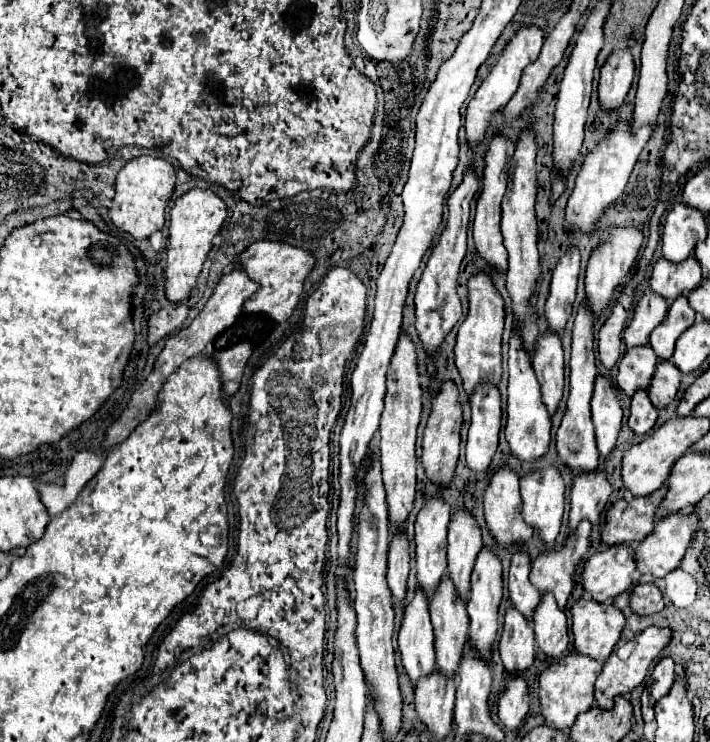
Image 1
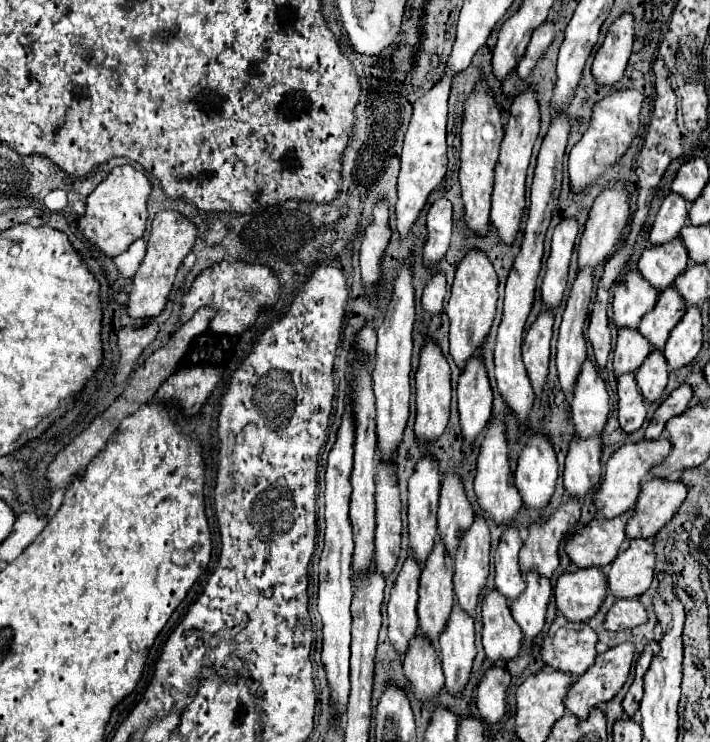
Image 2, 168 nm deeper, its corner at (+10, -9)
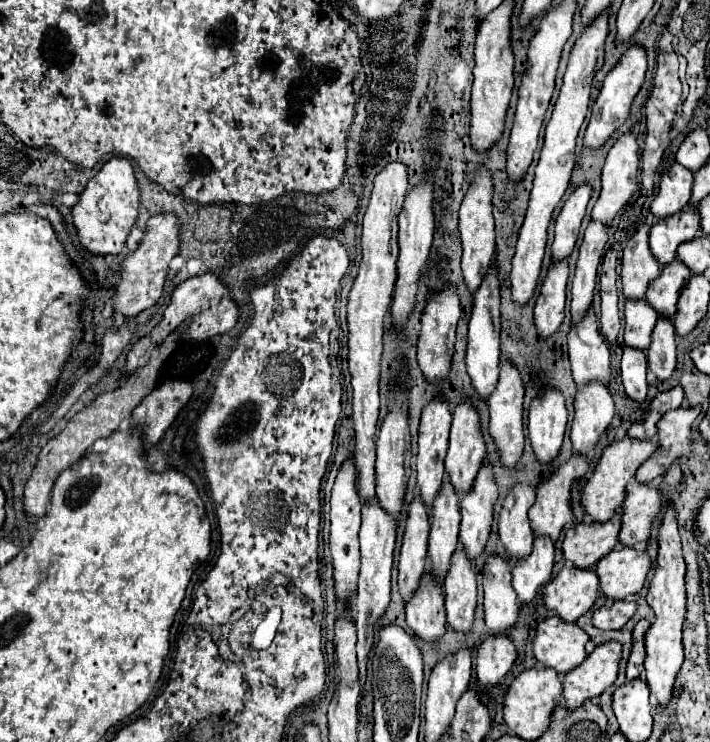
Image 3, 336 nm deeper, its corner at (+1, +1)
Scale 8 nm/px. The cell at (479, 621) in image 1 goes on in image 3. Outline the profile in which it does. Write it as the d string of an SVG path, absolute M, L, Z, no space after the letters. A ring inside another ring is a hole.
M484 461L478 471L478 477L474 479L474 489L470 489L466 497L460 497L460 543L464 545L464 551L470 559L476 559L482 553L490 537L492 511L496 499L498 487L494 481L492 465Z

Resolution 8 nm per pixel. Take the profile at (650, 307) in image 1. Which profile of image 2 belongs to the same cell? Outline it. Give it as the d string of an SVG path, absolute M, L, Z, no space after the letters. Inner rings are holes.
M629 271L625 279L613 291L613 321L615 327L637 329L643 315L653 311L657 303L657 291L645 283L639 271Z

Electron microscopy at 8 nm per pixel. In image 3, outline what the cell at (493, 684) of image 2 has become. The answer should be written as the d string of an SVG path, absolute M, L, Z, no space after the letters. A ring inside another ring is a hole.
M506 633L490 635L482 641L476 655L476 675L482 685L494 687L510 671L516 659L516 647Z

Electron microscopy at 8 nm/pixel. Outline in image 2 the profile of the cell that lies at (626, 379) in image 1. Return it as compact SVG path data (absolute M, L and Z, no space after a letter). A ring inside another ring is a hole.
M619 329L617 345L615 345L615 357L613 357L613 371L615 377L623 373L637 373L641 363L651 353L649 341L639 331L631 329Z

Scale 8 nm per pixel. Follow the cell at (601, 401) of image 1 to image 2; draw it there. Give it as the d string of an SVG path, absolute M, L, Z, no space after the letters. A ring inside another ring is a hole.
M587 359L579 373L575 397L571 403L571 419L575 423L575 431L585 439L591 435L601 435L607 425L607 415L609 399L605 383L597 373L595 363Z

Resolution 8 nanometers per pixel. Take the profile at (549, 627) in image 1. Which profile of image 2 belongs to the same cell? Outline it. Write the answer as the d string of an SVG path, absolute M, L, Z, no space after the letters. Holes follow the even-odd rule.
M527 573L525 581L527 589L517 601L511 603L511 615L523 629L523 635L533 641L543 633L545 627L547 605L551 599L551 583L537 573Z

